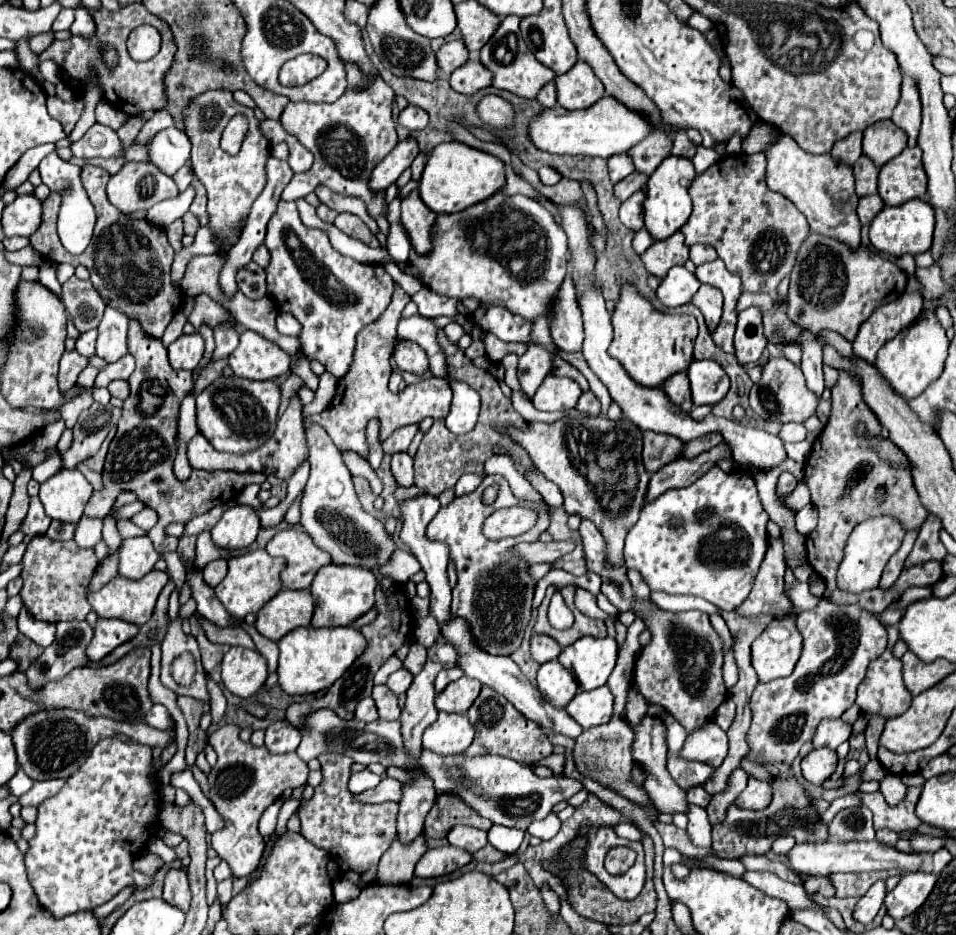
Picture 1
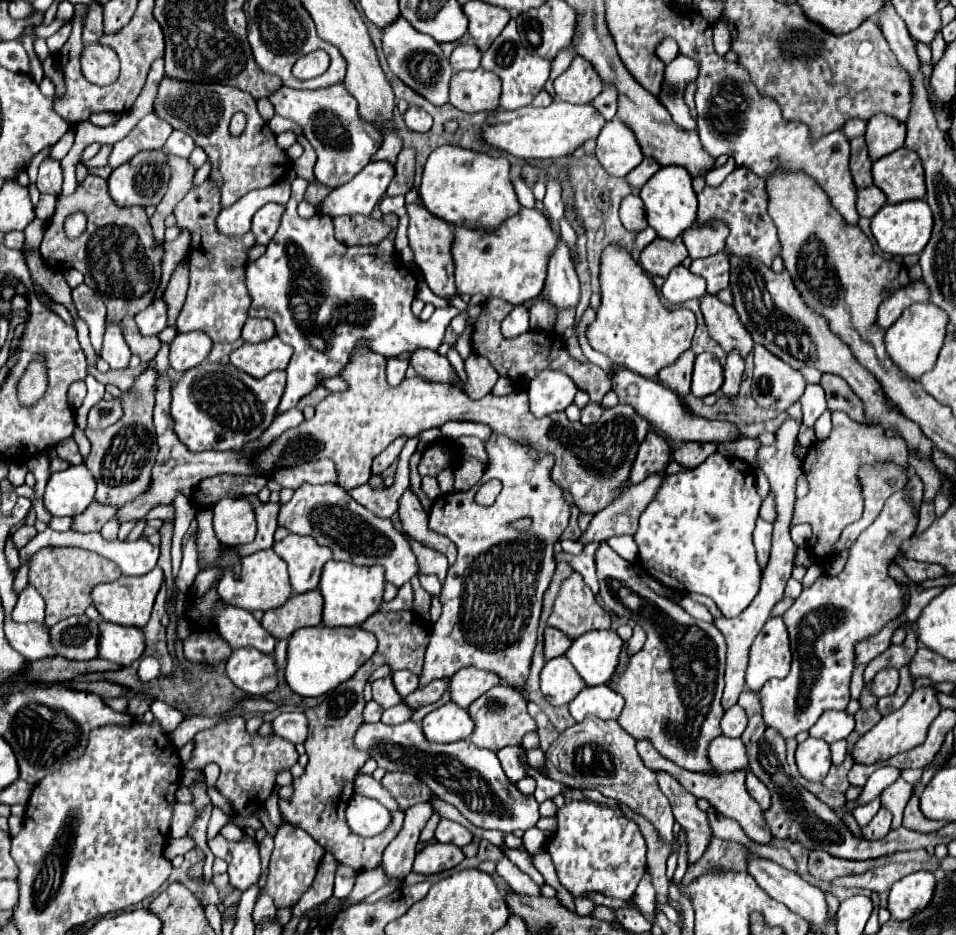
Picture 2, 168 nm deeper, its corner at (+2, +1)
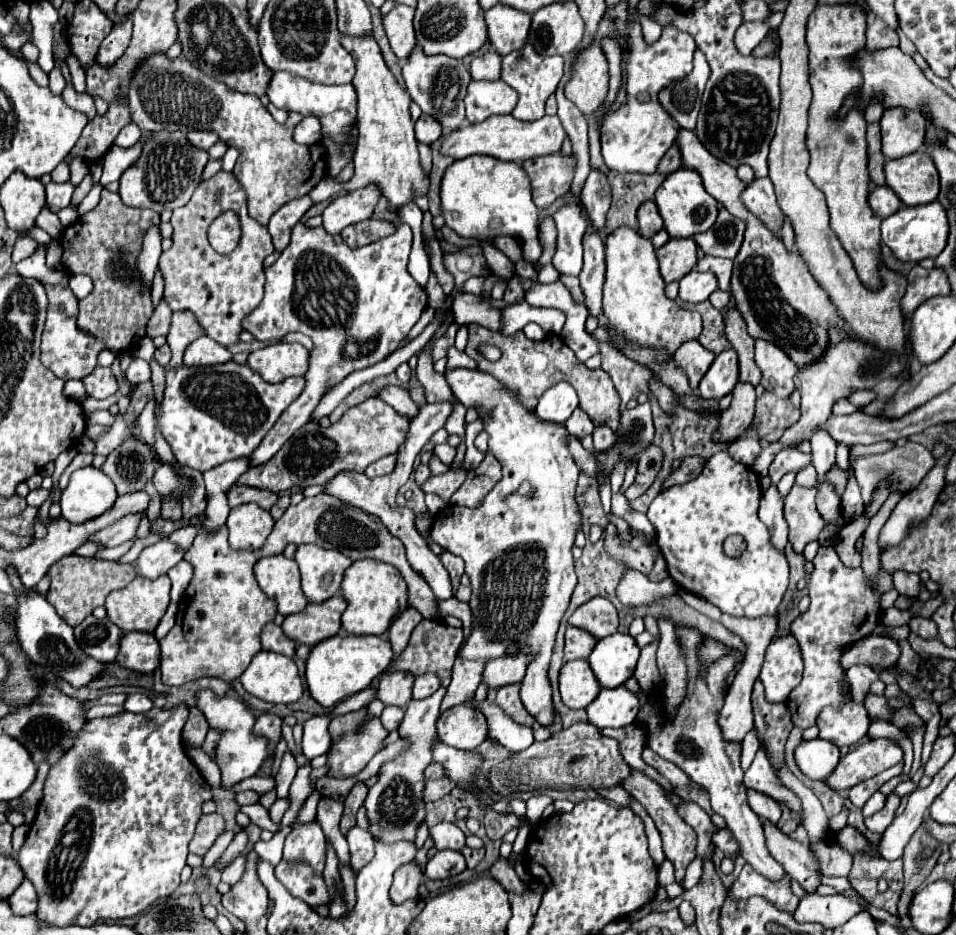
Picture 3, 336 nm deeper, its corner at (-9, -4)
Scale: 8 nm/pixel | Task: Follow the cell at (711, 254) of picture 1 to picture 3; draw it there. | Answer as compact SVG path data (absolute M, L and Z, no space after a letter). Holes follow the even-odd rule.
M720 208L720 214L714 226L694 236L694 240L704 254L718 256L718 258L734 258L742 244L744 226L746 226L744 220L734 218L726 208Z

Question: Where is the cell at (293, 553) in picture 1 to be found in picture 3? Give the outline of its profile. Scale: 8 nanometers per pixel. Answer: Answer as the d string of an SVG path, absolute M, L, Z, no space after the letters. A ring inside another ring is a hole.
M316 544L298 546L296 562L298 562L300 572L302 572L302 590L310 602L324 602L324 600L332 598L334 594L338 594L344 570L352 564L352 560L346 558L344 554L340 554L336 550L324 550Z

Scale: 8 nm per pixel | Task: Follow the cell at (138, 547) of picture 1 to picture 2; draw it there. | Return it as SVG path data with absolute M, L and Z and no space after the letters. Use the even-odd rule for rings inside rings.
M47 527L43 533L37 533L37 537L33 537L23 549L19 549L21 565L23 565L27 559L31 559L31 555L35 555L39 549L47 546L73 546L87 549L87 551L95 551L95 553L99 553L99 555L115 561L115 563L119 565L119 569L121 569L123 575L145 575L145 573L149 573L149 571L157 565L157 559L159 559L159 547L151 545L151 543L145 541L145 539L137 539L137 541L131 541L131 543L129 543L129 541L105 541L99 532L79 533L79 531L65 531L65 533L57 533L57 531L53 531L53 529Z

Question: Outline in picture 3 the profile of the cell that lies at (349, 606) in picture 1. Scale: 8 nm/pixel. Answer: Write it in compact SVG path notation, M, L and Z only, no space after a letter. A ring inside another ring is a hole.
M358 560L344 572L342 596L348 602L342 614L342 628L348 634L376 634L382 636L392 626L394 618L408 608L408 590L398 568L380 560Z

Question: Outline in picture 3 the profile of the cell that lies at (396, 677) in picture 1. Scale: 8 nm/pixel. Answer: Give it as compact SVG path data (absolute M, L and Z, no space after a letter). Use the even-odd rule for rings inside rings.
M422 674L422 676L416 676L412 698L414 698L414 700L422 700L422 698L434 694L438 688L440 688L440 678L438 678L436 674Z

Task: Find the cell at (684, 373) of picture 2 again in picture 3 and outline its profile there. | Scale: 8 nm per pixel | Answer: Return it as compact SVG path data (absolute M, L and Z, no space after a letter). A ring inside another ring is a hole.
M690 340L674 352L674 360L676 360L676 366L682 366L686 370L690 388L696 390L702 376L710 368L714 354L710 350L706 350L698 340Z

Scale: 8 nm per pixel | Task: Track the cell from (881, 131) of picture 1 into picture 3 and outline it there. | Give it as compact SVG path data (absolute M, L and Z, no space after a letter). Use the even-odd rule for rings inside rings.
M902 106L886 108L880 120L882 128L882 154L890 158L902 158L920 150L926 134L926 120L918 110ZM916 124L916 128L914 128Z

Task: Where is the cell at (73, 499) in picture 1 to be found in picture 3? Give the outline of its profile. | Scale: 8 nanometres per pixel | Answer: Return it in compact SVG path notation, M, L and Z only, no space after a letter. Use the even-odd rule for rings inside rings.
M88 466L72 474L68 488L62 492L62 518L72 524L84 524L102 516L116 502L114 482L98 468Z

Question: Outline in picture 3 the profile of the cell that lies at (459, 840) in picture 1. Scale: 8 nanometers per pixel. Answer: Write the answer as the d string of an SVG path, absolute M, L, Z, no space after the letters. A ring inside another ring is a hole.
M440 822L430 828L430 838L438 850L462 850L466 846L464 832L450 822Z

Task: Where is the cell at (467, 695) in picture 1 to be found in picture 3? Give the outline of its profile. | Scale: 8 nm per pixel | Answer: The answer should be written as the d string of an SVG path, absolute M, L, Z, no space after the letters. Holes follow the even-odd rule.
M506 654L500 658L492 658L486 664L482 680L488 684L488 688L522 682L532 658L532 654Z

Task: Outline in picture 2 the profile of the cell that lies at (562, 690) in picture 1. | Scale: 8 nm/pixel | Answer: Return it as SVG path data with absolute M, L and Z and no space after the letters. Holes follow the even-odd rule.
M555 657L545 663L541 671L541 691L551 705L571 703L585 687L583 679L565 657Z

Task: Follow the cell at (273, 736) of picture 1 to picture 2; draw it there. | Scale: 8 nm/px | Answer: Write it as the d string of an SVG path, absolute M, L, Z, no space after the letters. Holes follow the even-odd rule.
M281 713L273 721L273 735L279 735L293 745L303 743L307 739L307 719L303 713Z

